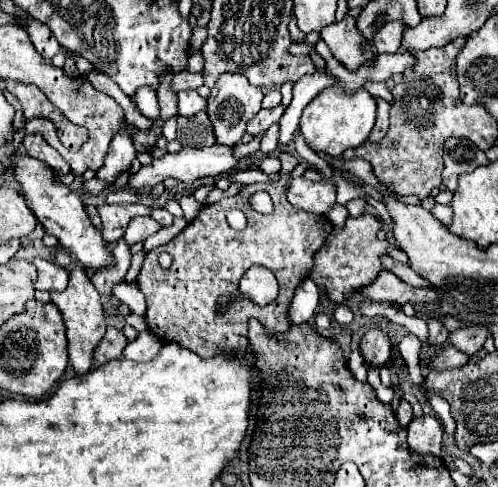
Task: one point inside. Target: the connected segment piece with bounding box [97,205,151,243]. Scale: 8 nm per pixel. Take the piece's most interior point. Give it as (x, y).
(115, 218)

